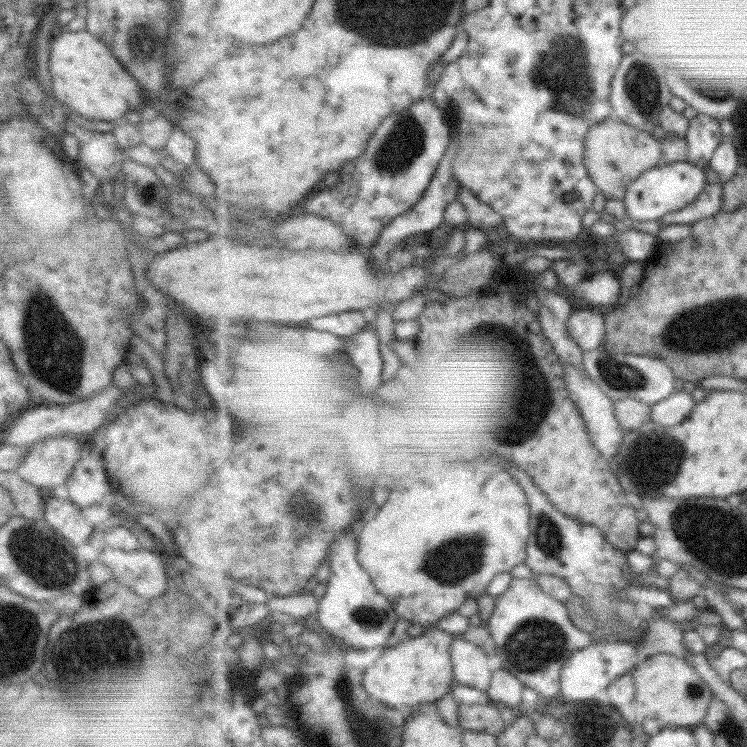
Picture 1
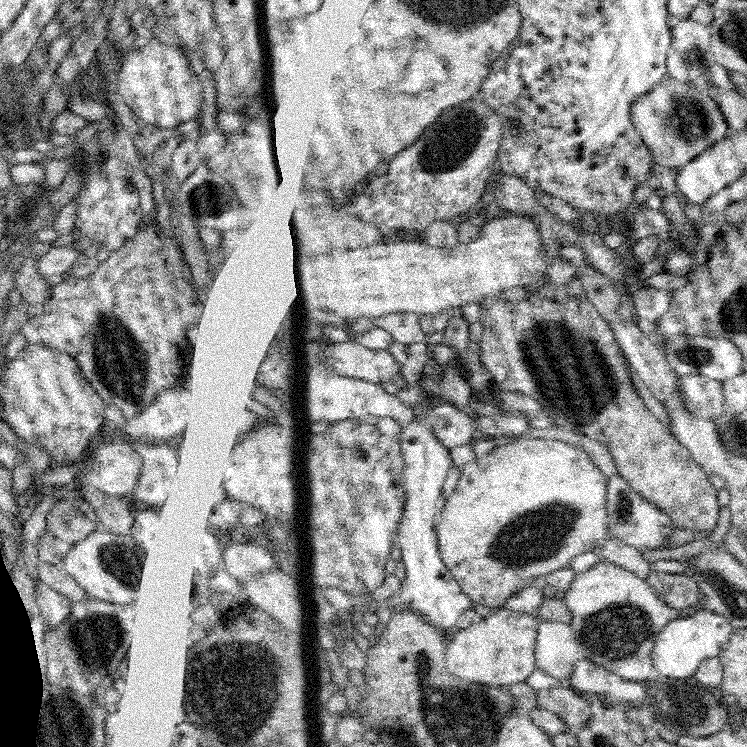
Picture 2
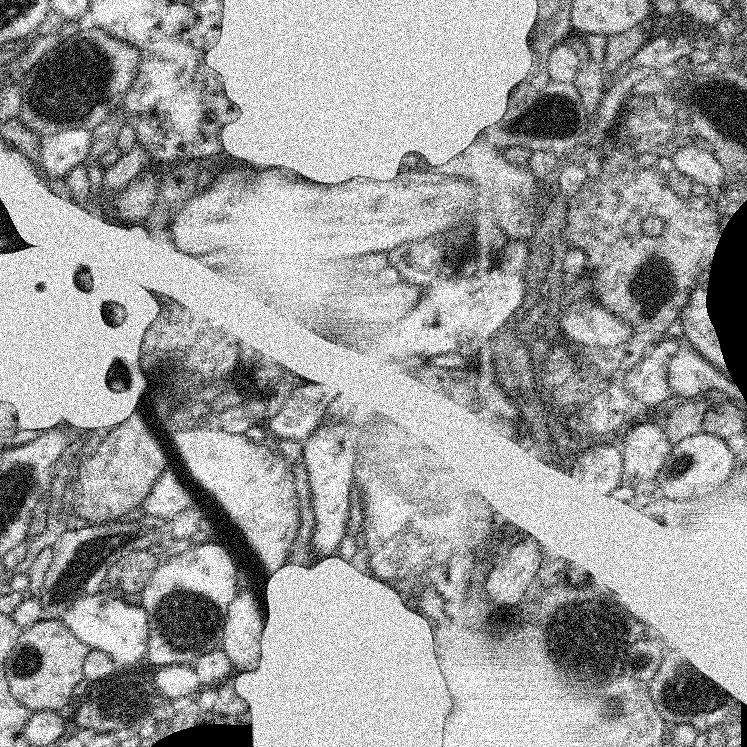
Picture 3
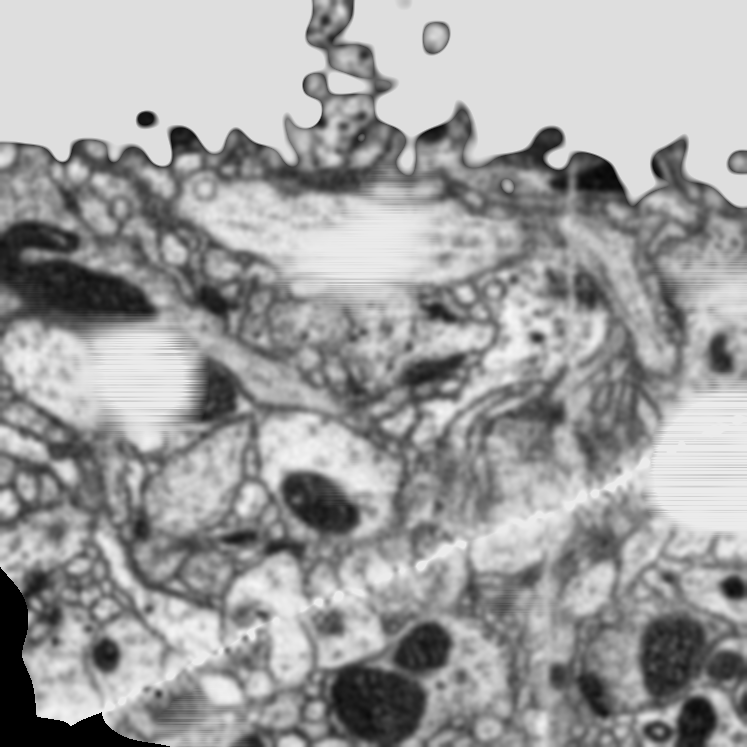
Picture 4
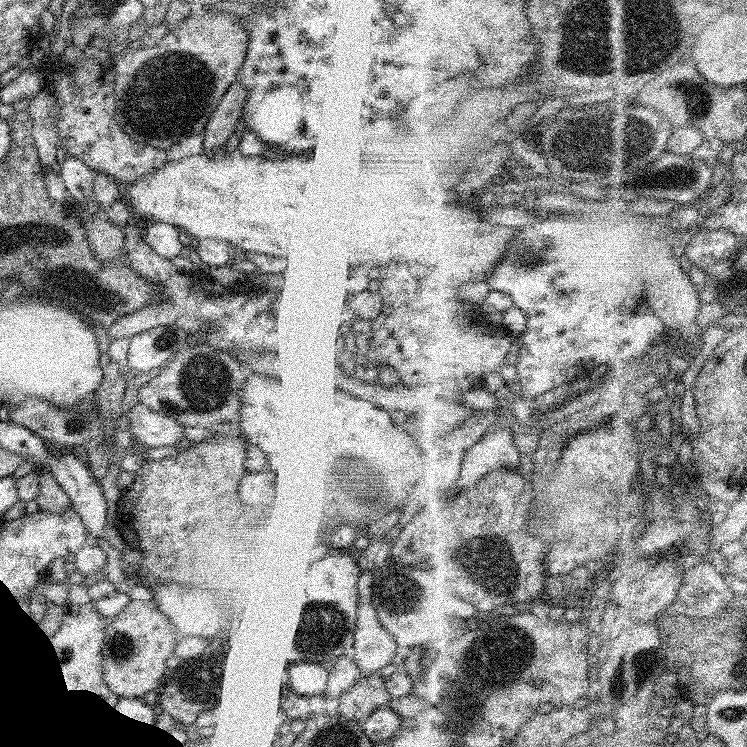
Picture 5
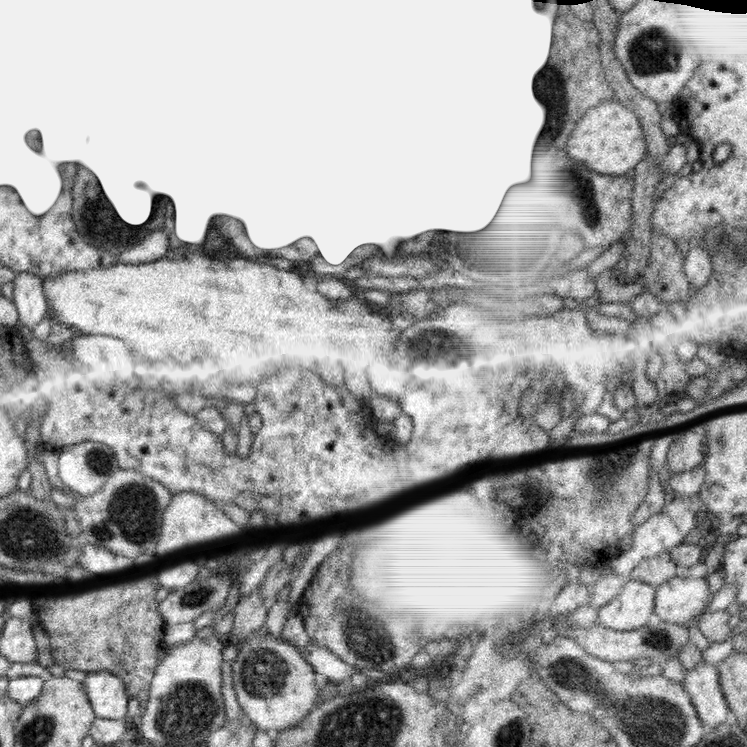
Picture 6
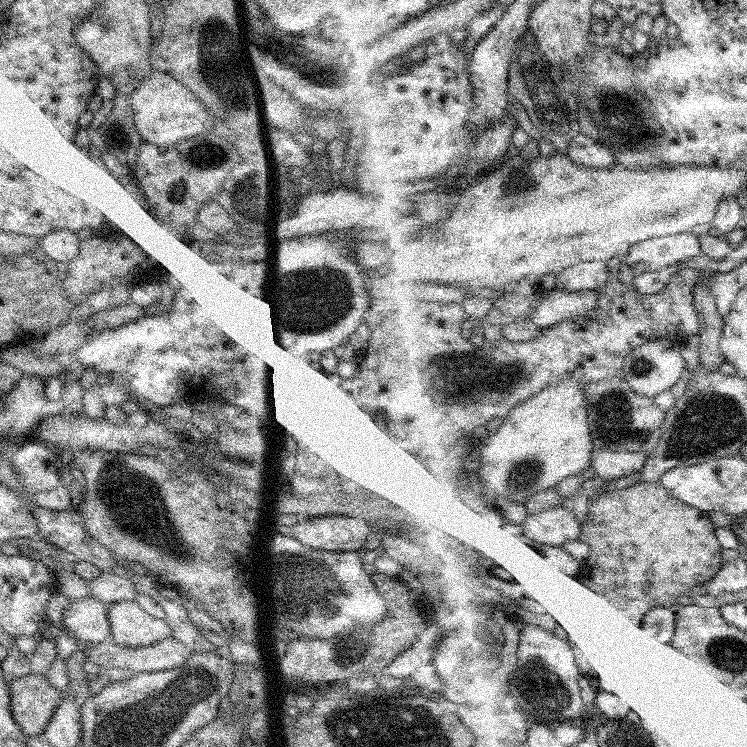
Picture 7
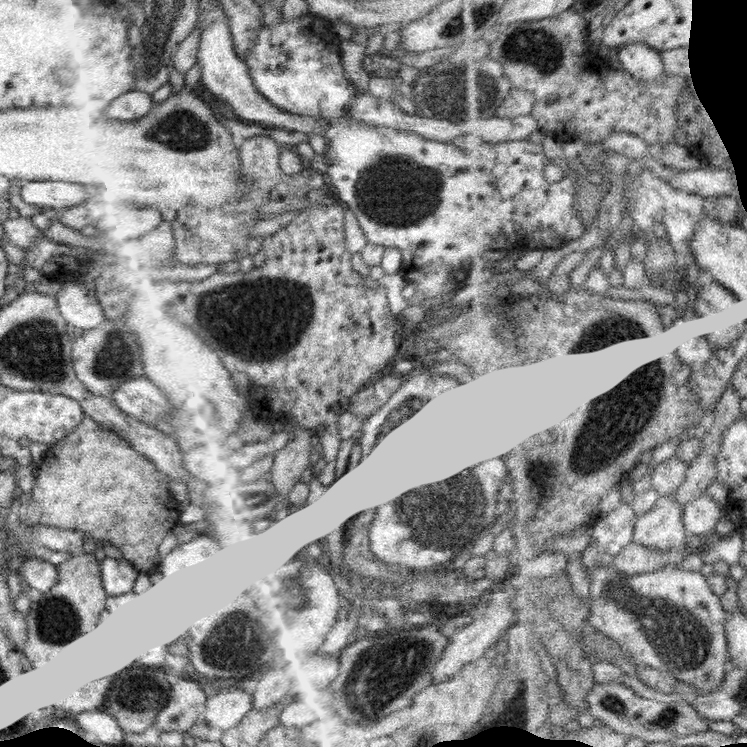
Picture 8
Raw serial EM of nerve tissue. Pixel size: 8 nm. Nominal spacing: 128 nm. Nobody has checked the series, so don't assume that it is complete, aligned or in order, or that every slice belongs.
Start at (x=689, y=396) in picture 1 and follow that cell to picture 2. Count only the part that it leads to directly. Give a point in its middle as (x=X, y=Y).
(x=741, y=393)

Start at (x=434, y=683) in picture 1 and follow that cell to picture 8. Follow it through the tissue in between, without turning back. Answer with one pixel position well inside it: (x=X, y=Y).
(x=292, y=607)

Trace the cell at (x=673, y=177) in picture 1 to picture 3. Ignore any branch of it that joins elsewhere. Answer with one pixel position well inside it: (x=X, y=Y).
(x=64, y=151)

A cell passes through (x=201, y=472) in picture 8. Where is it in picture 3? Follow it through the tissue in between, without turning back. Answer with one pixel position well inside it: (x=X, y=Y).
(x=171, y=494)

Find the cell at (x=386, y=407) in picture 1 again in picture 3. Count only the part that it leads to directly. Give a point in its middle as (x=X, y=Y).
(x=301, y=412)

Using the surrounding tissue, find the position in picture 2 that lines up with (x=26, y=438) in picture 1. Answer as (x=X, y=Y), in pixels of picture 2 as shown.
(x=105, y=447)

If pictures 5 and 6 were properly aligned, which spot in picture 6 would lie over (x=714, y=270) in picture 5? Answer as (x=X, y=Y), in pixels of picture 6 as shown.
(x=590, y=374)

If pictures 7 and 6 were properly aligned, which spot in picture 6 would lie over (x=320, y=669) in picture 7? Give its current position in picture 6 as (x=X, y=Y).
(x=402, y=661)

